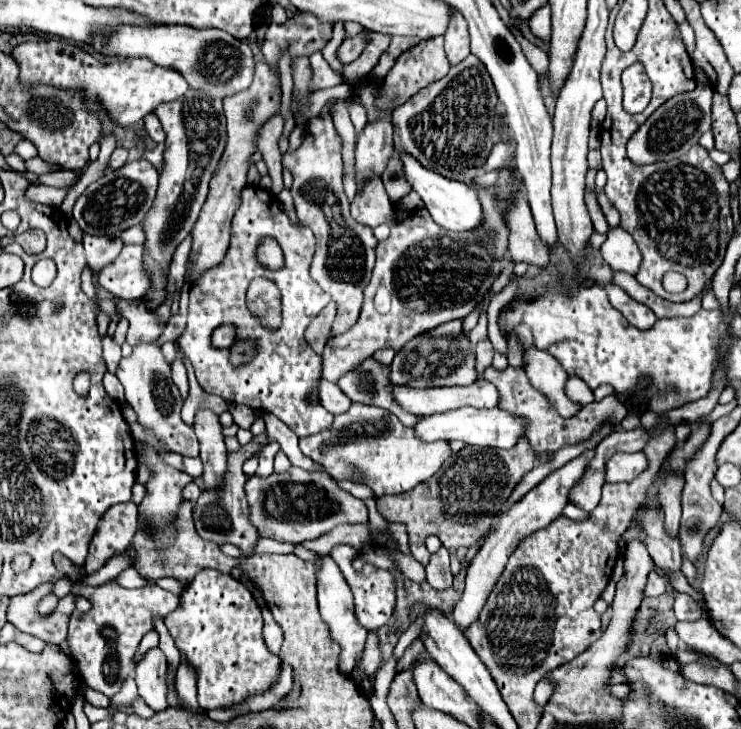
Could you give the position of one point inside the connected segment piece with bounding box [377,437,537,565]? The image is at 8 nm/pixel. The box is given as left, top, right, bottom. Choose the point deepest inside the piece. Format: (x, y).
(478, 480)

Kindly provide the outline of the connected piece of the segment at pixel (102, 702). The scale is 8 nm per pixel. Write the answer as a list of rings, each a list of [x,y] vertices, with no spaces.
[[[87,687],[87,691],[85,691],[83,697],[85,697],[85,701],[89,701],[89,703],[95,705],[95,707],[109,707],[109,697],[93,691],[91,687]]]

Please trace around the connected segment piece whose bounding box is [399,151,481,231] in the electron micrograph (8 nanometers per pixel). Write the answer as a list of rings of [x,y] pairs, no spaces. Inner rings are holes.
[[[405,151],[399,153],[399,159],[403,163],[403,173],[405,173],[407,183],[411,185],[413,191],[419,193],[419,197],[423,199],[427,211],[435,219],[435,223],[439,223],[441,227],[451,229],[451,231],[467,231],[467,229],[479,225],[481,203],[479,203],[479,199],[477,199],[477,195],[475,195],[473,189],[469,189],[465,183],[451,181],[447,177],[441,177],[441,175],[425,169],[413,155],[409,155]]]

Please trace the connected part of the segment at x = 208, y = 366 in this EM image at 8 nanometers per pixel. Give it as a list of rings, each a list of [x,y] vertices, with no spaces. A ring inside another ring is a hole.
[[[247,185],[241,191],[241,205],[237,209],[237,215],[233,217],[233,227],[231,227],[231,245],[227,249],[225,259],[215,265],[215,269],[205,271],[199,282],[195,283],[190,289],[188,318],[185,333],[178,338],[177,342],[187,359],[191,361],[191,365],[195,367],[195,375],[199,385],[215,395],[221,395],[225,401],[229,403],[243,403],[255,411],[263,411],[263,413],[273,413],[275,417],[279,417],[291,431],[295,431],[295,435],[299,437],[307,437],[307,435],[315,435],[325,431],[327,427],[331,427],[333,423],[333,415],[329,411],[323,409],[323,405],[309,405],[307,397],[309,391],[315,387],[319,375],[321,375],[321,357],[311,351],[311,347],[307,347],[307,341],[303,337],[305,329],[309,327],[311,319],[329,303],[329,295],[321,291],[321,287],[309,279],[309,265],[311,265],[311,257],[315,253],[315,237],[311,233],[311,229],[303,227],[297,229],[291,225],[289,217],[285,215],[285,211],[281,209],[279,201],[265,189],[261,187],[251,187]],[[263,235],[271,235],[273,239],[277,239],[277,243],[283,249],[285,255],[285,269],[279,273],[271,273],[265,267],[261,267],[255,259],[255,247],[259,243],[259,239]],[[255,277],[265,277],[269,281],[273,281],[279,289],[281,289],[281,299],[283,301],[283,323],[279,329],[269,329],[263,327],[259,317],[255,317],[249,309],[247,309],[247,301],[245,301],[245,293],[249,283]],[[223,323],[233,323],[237,325],[237,337],[239,339],[259,339],[259,355],[257,359],[253,359],[247,367],[239,367],[233,369],[229,363],[229,351],[227,349],[213,349],[211,347],[211,333],[215,327],[223,325]]]

